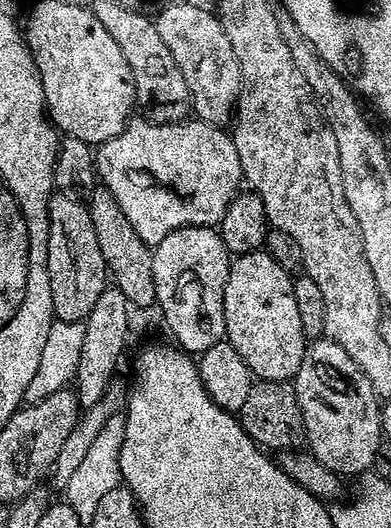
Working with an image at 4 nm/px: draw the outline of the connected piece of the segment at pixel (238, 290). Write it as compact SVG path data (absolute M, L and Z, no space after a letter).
M238 254L232 259L223 296L223 316L225 338L258 379L289 382L297 375L307 339L295 304L293 278L269 254Z

